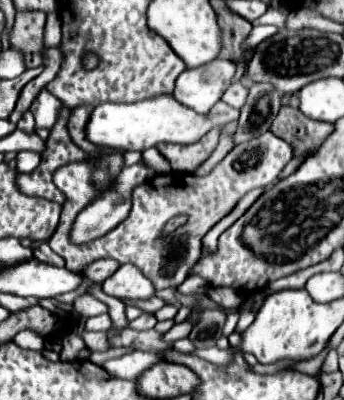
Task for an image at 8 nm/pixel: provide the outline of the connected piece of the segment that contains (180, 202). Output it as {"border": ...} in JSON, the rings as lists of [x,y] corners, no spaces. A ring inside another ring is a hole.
{"border":[[[266,131],[264,135],[236,145],[224,161],[220,161],[210,175],[206,177],[194,177],[188,173],[166,173],[156,175],[142,185],[134,187],[132,191],[132,211],[116,229],[112,229],[108,235],[104,235],[98,241],[74,245],[68,237],[72,221],[84,209],[96,195],[102,193],[102,189],[96,189],[92,185],[92,163],[68,163],[54,171],[54,185],[66,195],[66,203],[62,207],[62,217],[56,233],[50,239],[50,247],[54,253],[60,253],[60,257],[66,261],[66,269],[76,271],[76,275],[84,277],[84,267],[98,259],[116,259],[118,263],[132,263],[136,265],[156,289],[166,287],[178,287],[190,273],[190,269],[196,265],[196,261],[202,255],[202,237],[214,227],[226,213],[234,209],[234,205],[252,189],[266,187],[270,189],[276,181],[284,165],[292,159],[292,145],[284,143],[284,139],[272,135]],[[176,215],[186,215],[188,223],[180,229],[176,229],[172,235],[160,239],[160,231],[166,225],[168,219]]]}

